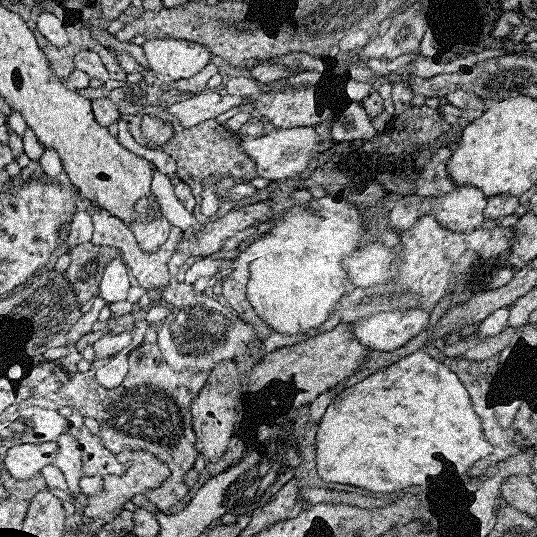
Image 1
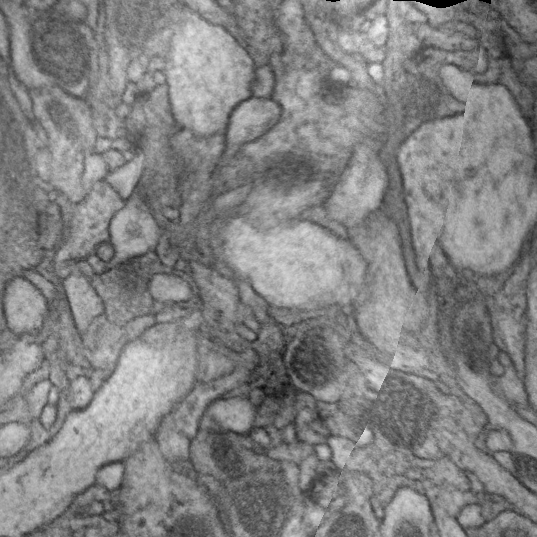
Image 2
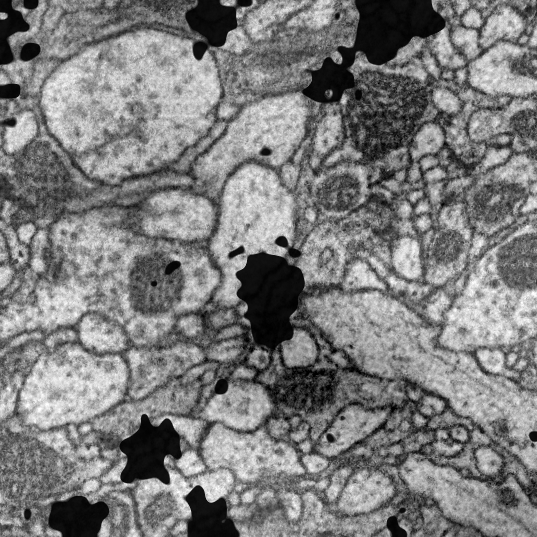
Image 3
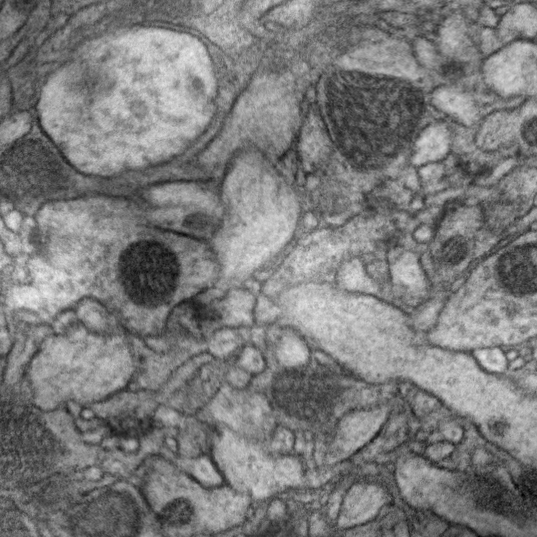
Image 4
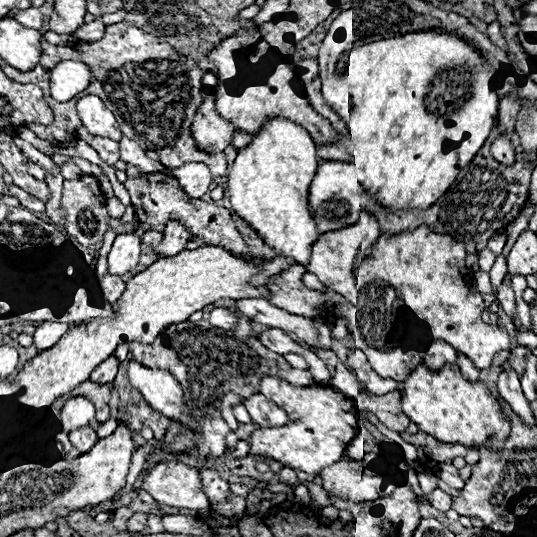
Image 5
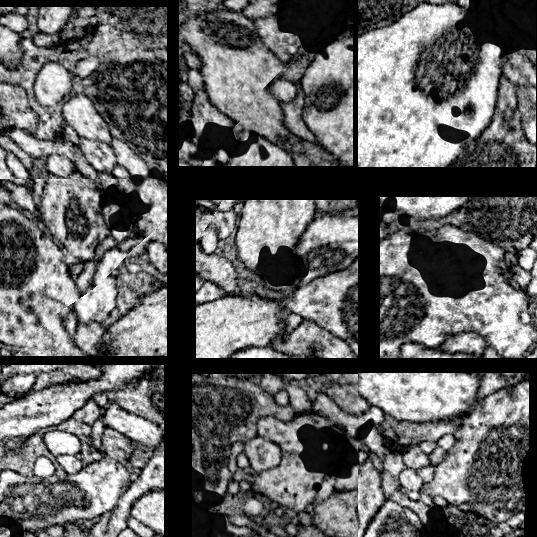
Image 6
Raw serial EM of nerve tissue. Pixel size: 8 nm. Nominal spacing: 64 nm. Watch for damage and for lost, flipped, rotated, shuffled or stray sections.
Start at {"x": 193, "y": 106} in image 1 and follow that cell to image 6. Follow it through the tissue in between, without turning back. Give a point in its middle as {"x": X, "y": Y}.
{"x": 135, "y": 428}

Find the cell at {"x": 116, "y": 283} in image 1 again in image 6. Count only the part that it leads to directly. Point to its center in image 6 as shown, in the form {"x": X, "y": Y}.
{"x": 95, "y": 299}

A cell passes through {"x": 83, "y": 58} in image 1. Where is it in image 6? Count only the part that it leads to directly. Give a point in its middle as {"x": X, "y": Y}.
{"x": 70, "y": 464}

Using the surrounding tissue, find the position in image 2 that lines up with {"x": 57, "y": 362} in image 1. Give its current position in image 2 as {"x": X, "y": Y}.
{"x": 315, "y": 477}

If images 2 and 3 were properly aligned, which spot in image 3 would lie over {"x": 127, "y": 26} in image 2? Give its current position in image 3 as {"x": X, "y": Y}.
{"x": 49, "y": 476}

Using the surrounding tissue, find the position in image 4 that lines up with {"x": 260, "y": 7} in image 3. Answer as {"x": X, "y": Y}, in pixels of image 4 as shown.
{"x": 244, "y": 1}

